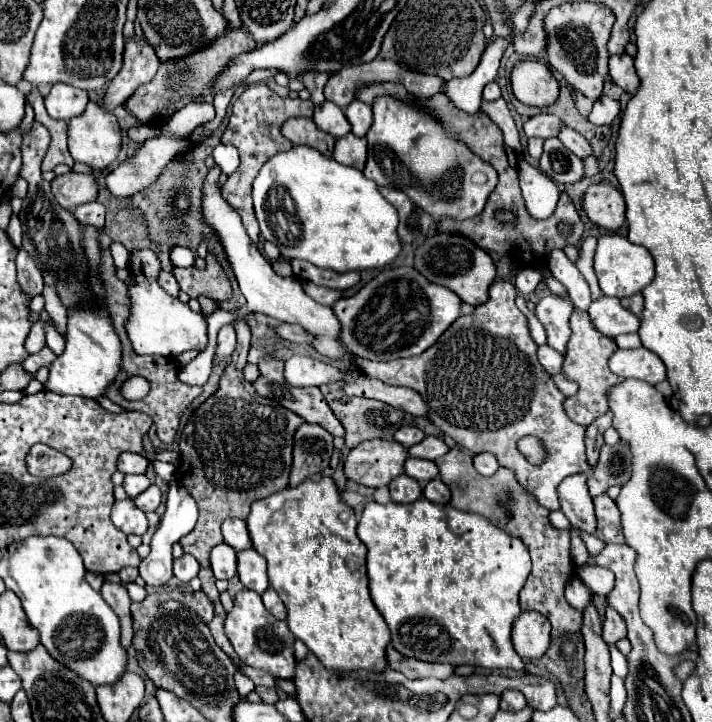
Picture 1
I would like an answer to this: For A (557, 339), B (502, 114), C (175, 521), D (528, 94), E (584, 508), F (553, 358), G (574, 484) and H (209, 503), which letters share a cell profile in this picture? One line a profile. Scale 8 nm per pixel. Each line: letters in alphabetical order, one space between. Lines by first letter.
A
B
C
D
E G
F
H

